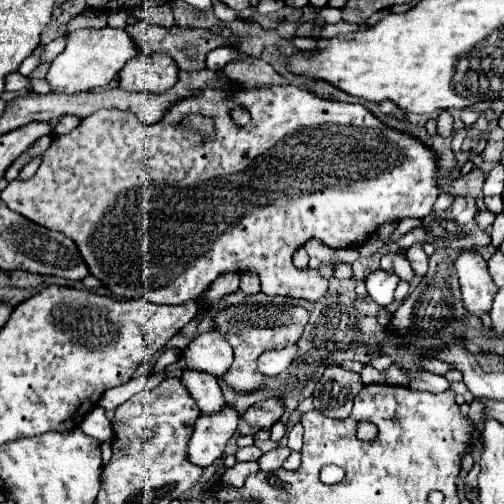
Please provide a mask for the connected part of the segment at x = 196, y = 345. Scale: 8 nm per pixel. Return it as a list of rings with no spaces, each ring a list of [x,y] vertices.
[[[208,331],[190,341],[182,357],[170,369],[198,369],[222,377],[234,361],[234,349],[218,331]]]

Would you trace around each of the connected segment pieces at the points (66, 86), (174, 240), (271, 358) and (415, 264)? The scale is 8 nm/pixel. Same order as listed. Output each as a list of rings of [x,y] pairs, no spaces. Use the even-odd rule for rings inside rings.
[[[102,27],[102,29],[78,29],[66,35],[68,45],[66,49],[50,63],[46,81],[50,83],[54,93],[80,93],[90,91],[96,87],[108,85],[112,79],[118,77],[118,71],[124,63],[138,55],[136,45],[126,35],[124,29]]]
[[[274,85],[274,89],[248,87],[248,89],[238,89],[238,93],[234,93],[234,97],[230,97],[230,93],[222,93],[222,89],[200,89],[196,93],[190,93],[184,99],[176,101],[164,113],[162,121],[158,121],[156,125],[142,125],[142,123],[138,123],[138,117],[134,117],[134,113],[126,113],[122,109],[100,109],[98,113],[92,113],[90,117],[82,119],[74,131],[70,131],[66,135],[52,135],[52,143],[42,153],[42,163],[40,163],[36,175],[28,181],[10,181],[8,187],[2,191],[2,201],[14,213],[20,213],[30,221],[44,225],[46,229],[52,229],[52,231],[62,233],[64,237],[70,237],[76,243],[76,247],[80,247],[80,255],[86,261],[90,275],[100,279],[104,283],[104,287],[108,287],[108,291],[116,297],[126,297],[126,299],[138,297],[138,299],[148,299],[148,301],[162,303],[162,305],[180,305],[180,303],[186,303],[188,299],[196,299],[202,291],[206,291],[208,285],[218,277],[218,273],[252,271],[252,273],[258,273],[258,277],[260,277],[262,293],[266,293],[270,297],[280,295],[280,297],[318,301],[326,293],[328,287],[310,287],[310,279],[294,277],[294,269],[292,269],[294,251],[300,249],[312,237],[326,241],[326,245],[332,249],[348,249],[354,245],[360,247],[384,223],[400,221],[404,217],[418,217],[418,219],[426,217],[428,213],[432,213],[432,207],[440,193],[438,173],[440,173],[440,157],[430,145],[422,143],[414,135],[408,135],[404,131],[388,127],[370,109],[366,109],[360,103],[338,103],[338,101],[320,99],[320,97],[310,95],[308,91],[302,91],[294,85],[286,85],[286,87]],[[234,105],[242,105],[244,109],[248,109],[248,113],[252,115],[248,125],[238,127],[232,121],[230,109],[234,109]],[[188,113],[202,113],[202,115],[208,115],[214,119],[216,131],[214,131],[212,139],[198,139],[198,137],[194,137],[198,133],[184,131],[178,127],[180,119]],[[250,167],[286,167],[286,171],[292,177],[288,177],[288,179],[270,179],[268,177],[266,179],[266,175],[262,177],[260,173],[252,175]],[[200,199],[212,199],[206,203],[218,203],[218,209],[222,209],[222,221],[202,221],[202,219],[210,219],[210,217],[208,217],[208,213],[206,213],[206,217],[202,213],[198,213],[200,211],[198,205],[204,203]]]
[[[296,345],[284,347],[284,349],[266,351],[266,353],[262,353],[258,357],[258,369],[264,375],[278,375],[278,373],[282,373],[292,363],[294,355],[296,355]]]
[[[414,245],[406,251],[406,259],[410,261],[412,269],[416,275],[426,275],[426,269],[428,269],[428,255],[424,253],[422,245]]]

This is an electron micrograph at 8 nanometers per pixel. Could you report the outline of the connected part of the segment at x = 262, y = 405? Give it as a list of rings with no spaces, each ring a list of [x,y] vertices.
[[[266,399],[266,401],[260,401],[252,407],[246,409],[244,413],[244,421],[250,425],[250,427],[256,427],[256,429],[270,429],[274,421],[278,421],[284,413],[284,407],[280,401],[276,399]]]

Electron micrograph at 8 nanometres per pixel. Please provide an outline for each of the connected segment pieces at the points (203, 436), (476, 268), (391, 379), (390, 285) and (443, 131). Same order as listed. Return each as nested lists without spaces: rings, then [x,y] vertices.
[[[224,405],[214,415],[200,415],[194,425],[194,435],[188,443],[188,457],[200,467],[212,465],[226,449],[226,443],[236,431],[238,411]]]
[[[470,249],[458,255],[458,259],[454,261],[454,267],[460,279],[462,299],[468,313],[476,317],[480,317],[482,313],[488,313],[494,293],[498,289],[490,277],[490,271],[486,269],[486,259],[480,255],[480,251]]]
[[[392,364],[388,369],[384,370],[386,381],[388,384],[397,386],[407,386],[410,378],[403,373],[400,365]]]
[[[382,269],[372,271],[372,273],[364,279],[368,295],[372,297],[372,301],[376,301],[376,303],[382,305],[382,307],[386,307],[386,305],[390,305],[390,303],[394,301],[394,289],[396,289],[398,281],[400,281],[400,279],[398,279],[394,273],[386,273],[386,271],[382,271]]]
[[[440,111],[440,115],[438,115],[438,133],[442,137],[444,135],[450,135],[452,133],[452,123],[454,123],[452,115],[448,111]]]

